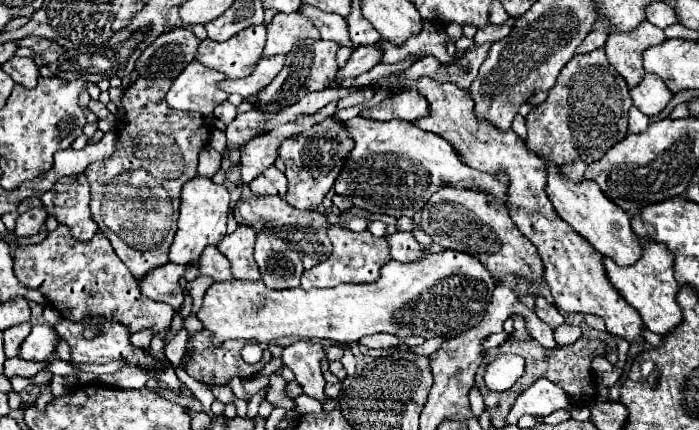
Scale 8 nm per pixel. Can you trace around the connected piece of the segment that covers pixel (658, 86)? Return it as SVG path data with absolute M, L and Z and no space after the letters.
M646 74L644 80L630 90L630 96L634 106L646 116L660 114L672 100L672 92L666 88L666 84L662 84L662 78L654 74Z

